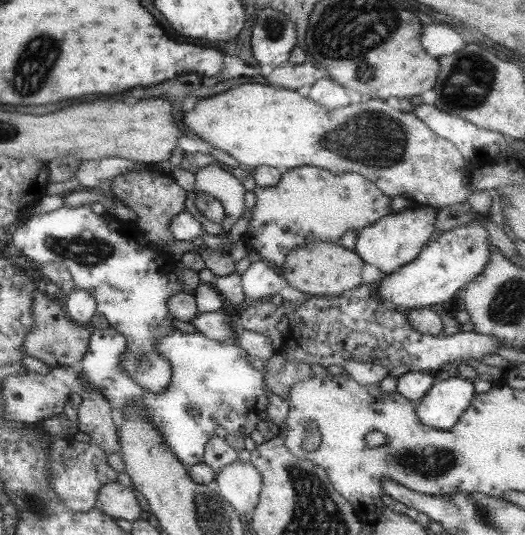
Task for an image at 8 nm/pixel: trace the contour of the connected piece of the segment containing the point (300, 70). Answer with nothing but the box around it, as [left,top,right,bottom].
[266,60,318,91]

